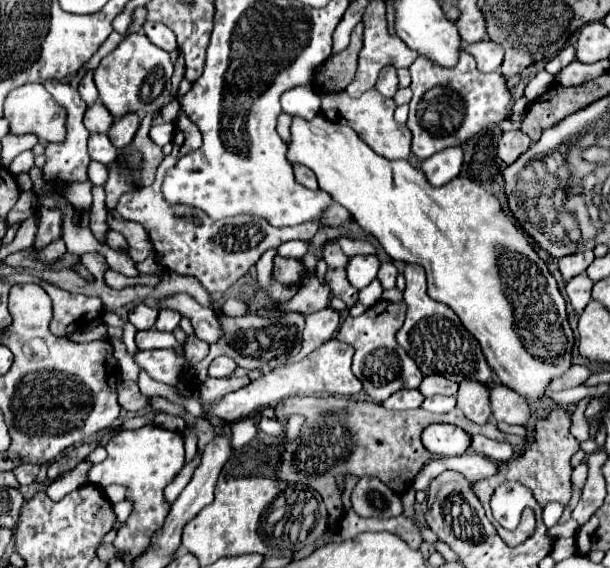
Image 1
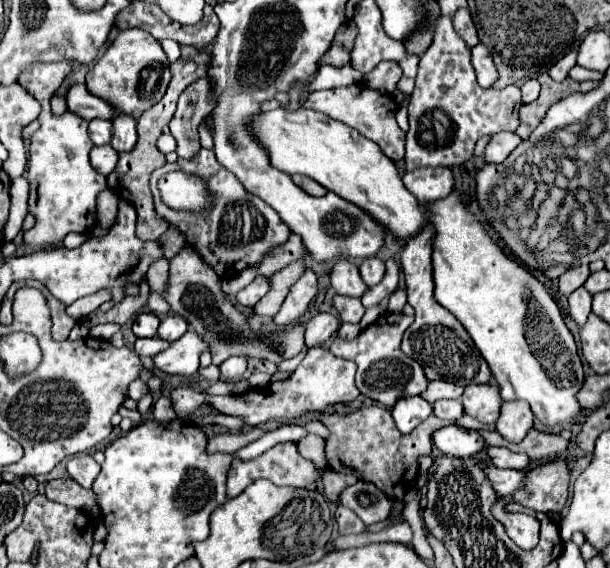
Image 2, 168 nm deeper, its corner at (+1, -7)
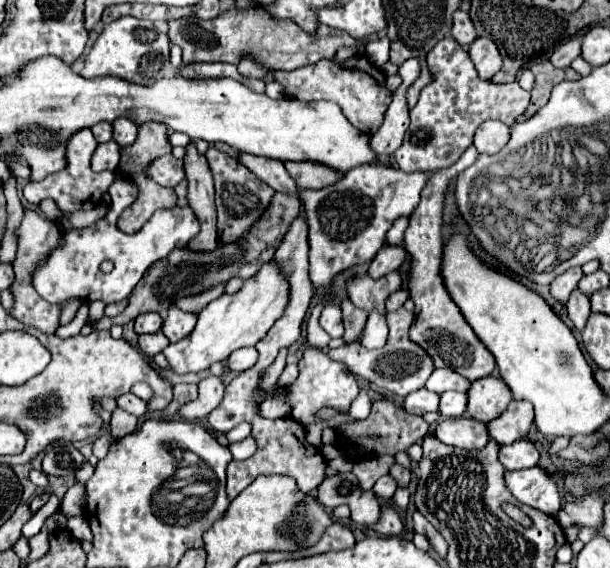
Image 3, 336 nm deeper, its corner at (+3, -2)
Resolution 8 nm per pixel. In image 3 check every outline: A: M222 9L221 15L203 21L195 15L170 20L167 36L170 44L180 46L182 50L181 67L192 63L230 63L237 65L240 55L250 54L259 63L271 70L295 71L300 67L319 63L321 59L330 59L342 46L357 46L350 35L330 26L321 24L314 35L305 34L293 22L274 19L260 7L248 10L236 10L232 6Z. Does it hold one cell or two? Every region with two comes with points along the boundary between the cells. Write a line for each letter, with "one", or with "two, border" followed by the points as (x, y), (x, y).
A: one

